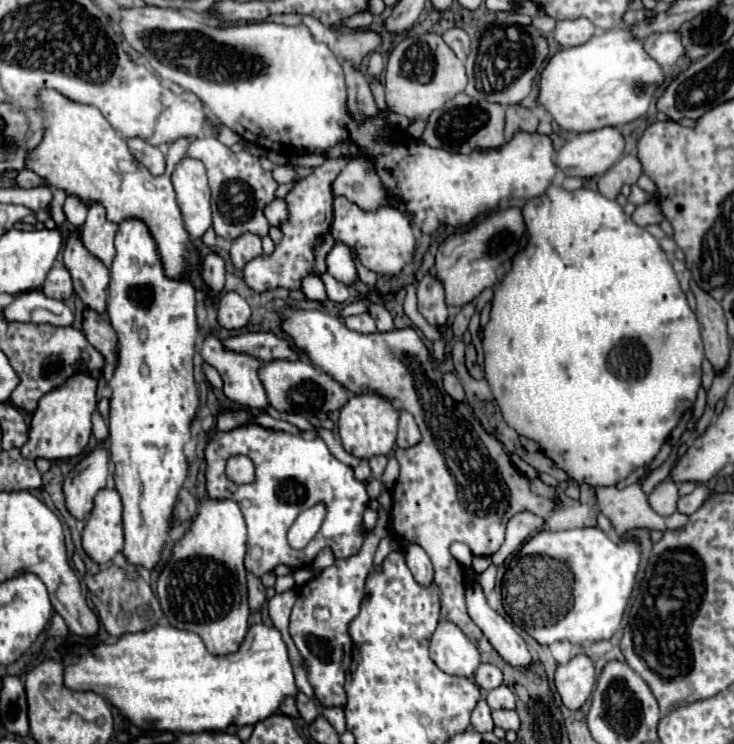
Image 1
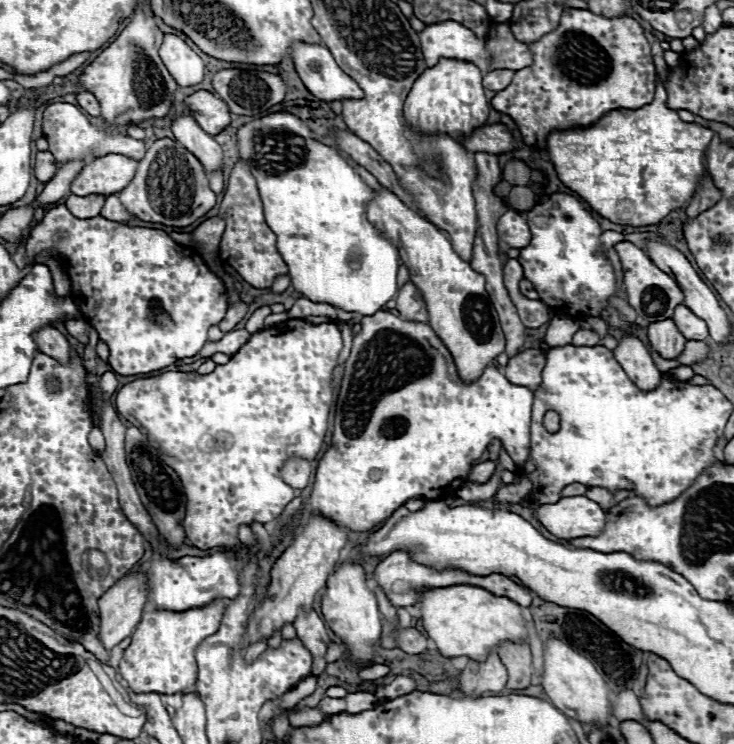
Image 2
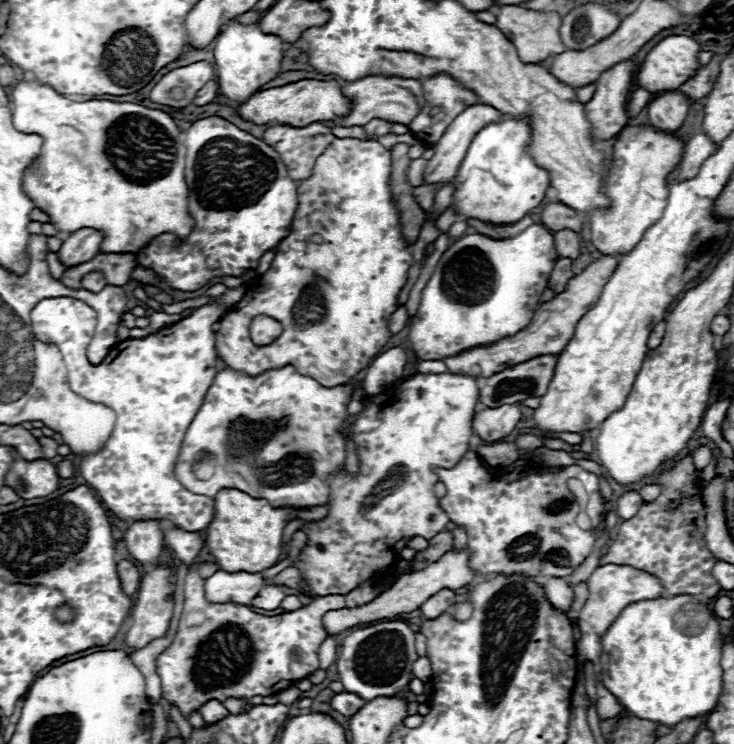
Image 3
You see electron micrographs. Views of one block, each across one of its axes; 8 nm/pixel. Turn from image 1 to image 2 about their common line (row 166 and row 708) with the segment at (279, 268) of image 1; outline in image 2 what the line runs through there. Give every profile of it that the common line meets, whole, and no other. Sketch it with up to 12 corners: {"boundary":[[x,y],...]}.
{"boundary":[[322,698],[318,708],[326,716],[344,712],[344,698]]}

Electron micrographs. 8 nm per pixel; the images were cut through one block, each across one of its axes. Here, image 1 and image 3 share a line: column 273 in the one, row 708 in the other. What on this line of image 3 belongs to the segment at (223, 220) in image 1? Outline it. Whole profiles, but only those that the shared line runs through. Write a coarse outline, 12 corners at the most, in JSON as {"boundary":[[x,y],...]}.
{"boundary":[[198,568],[158,656],[184,718],[318,668],[342,594],[276,616],[210,604]]}

